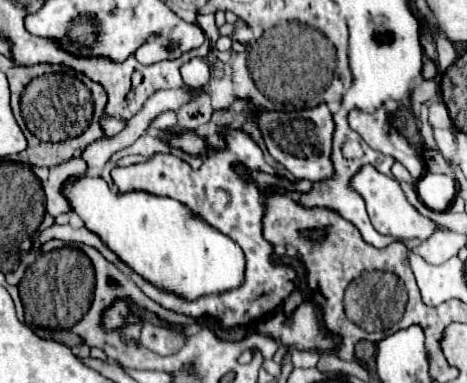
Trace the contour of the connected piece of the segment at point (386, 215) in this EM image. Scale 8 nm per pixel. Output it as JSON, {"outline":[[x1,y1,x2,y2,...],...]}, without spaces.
{"outline":[[365,166,361,168,361,172,357,172,357,176,353,178,353,188,357,188,357,192,363,196,365,204,367,204,367,212,371,218,371,224,375,226,377,232,381,234,391,234,399,240,407,240,407,238,419,238,419,240,427,240,435,230,435,222,431,222,429,218,421,216,405,198,401,186,397,180,383,176,381,172,377,172,373,166]]}

